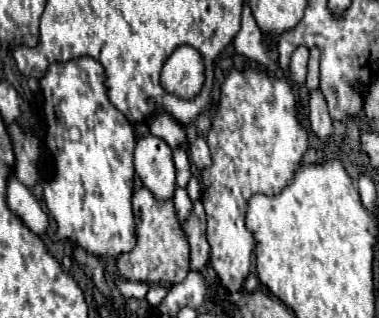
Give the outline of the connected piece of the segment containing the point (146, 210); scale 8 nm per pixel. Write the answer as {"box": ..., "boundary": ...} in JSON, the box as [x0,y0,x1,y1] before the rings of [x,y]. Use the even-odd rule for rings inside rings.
{"box":[117,187,189,285],"boundary":[[[141,187],[133,193],[133,215],[135,215],[135,247],[129,253],[117,257],[117,271],[121,279],[143,281],[149,285],[157,283],[181,283],[189,273],[189,243],[177,221],[173,201],[157,201],[155,195]]]}

